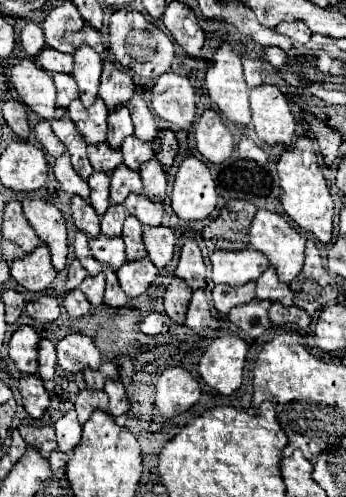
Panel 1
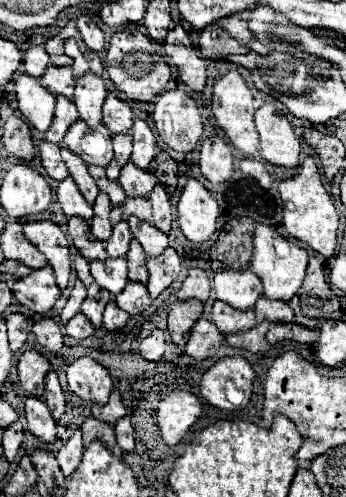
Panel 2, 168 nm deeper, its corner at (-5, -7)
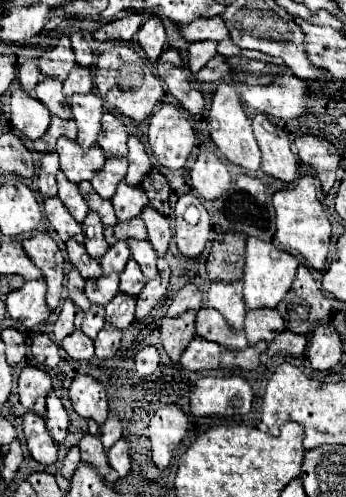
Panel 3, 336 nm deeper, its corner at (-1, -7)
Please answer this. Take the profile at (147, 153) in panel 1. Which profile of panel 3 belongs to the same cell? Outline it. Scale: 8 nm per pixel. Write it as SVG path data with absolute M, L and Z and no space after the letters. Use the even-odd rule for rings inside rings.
M123 181L119 183L111 203L119 221L131 221L141 215L141 211L149 205L149 199L141 187L127 187L127 183Z

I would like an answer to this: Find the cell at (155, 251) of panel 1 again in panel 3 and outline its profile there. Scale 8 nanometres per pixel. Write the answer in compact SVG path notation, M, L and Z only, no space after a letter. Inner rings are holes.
M163 257L159 259L157 269L159 269L159 275L153 281L145 283L143 293L137 297L135 321L145 319L151 313L151 309L161 301L161 297L165 295L165 291L167 291L167 285L169 285L169 265L167 265L167 261Z

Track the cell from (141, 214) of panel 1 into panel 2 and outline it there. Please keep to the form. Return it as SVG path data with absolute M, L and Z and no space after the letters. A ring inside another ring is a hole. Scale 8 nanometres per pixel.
M129 215L127 219L133 237L143 245L145 253L149 255L159 255L165 247L167 247L167 235L163 231L159 231L155 225L151 225L149 221L141 221L135 215Z

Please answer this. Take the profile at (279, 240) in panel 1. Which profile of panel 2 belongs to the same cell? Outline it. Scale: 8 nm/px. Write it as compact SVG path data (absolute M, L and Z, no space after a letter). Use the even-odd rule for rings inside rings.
M259 223L253 235L253 261L251 269L261 277L263 281L263 295L269 299L283 299L289 301L301 287L305 269L307 269L309 253L297 245L295 239L287 239L279 235L273 227Z

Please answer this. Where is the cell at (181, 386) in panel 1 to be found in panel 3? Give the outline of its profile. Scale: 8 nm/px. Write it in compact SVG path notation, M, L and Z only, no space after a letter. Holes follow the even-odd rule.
M163 405L149 423L151 461L157 469L167 469L175 447L189 429L187 415L177 405Z

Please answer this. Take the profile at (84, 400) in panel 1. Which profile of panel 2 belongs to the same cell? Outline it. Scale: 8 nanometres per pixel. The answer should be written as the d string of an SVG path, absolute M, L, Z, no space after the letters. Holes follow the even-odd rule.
M85 417L85 419L83 419L83 425L81 425L81 431L83 431L83 445L85 445L85 447L87 447L93 439L101 439L113 453L121 455L117 443L115 443L113 427L109 427L105 421L95 419L95 417Z

